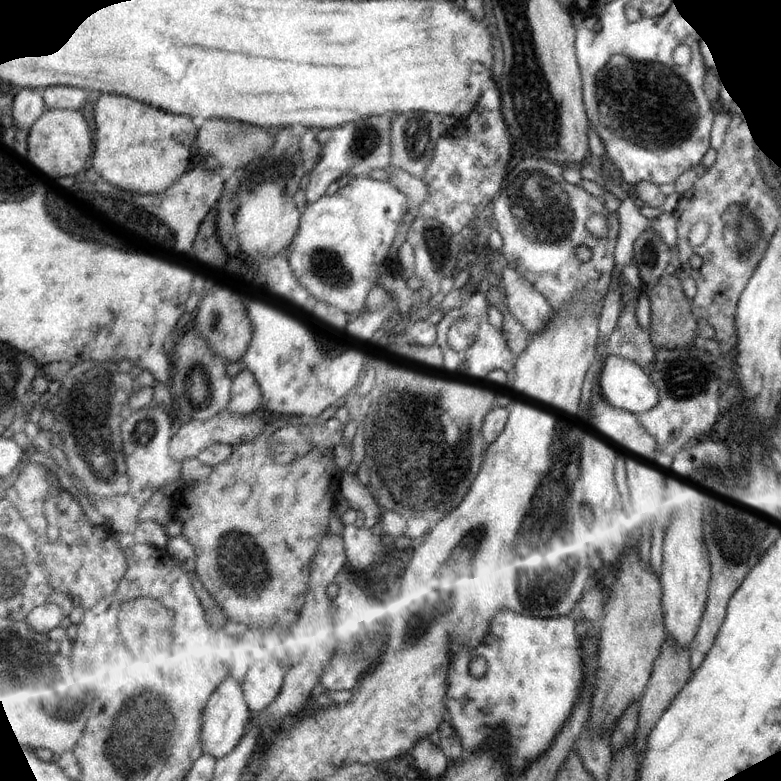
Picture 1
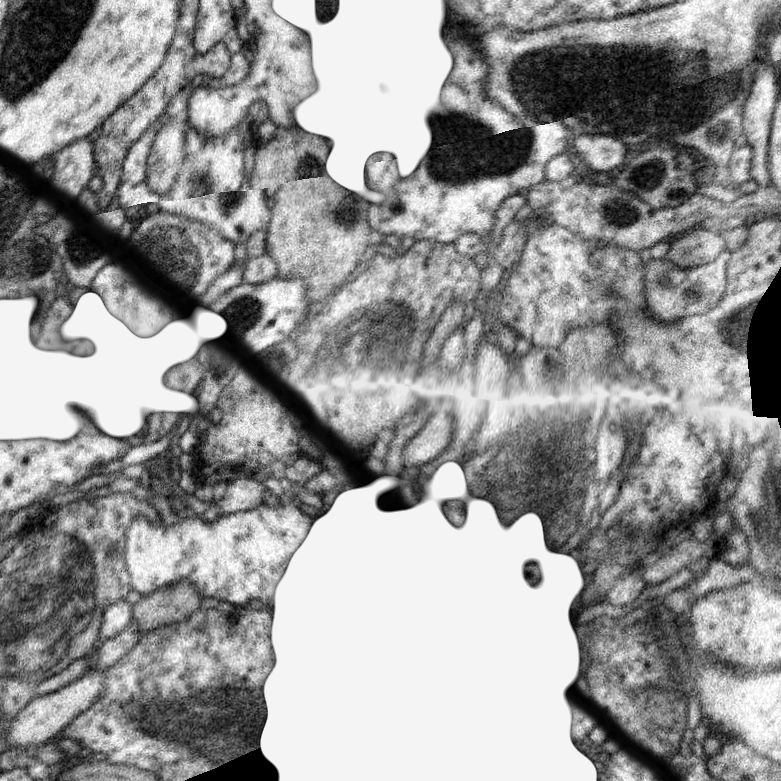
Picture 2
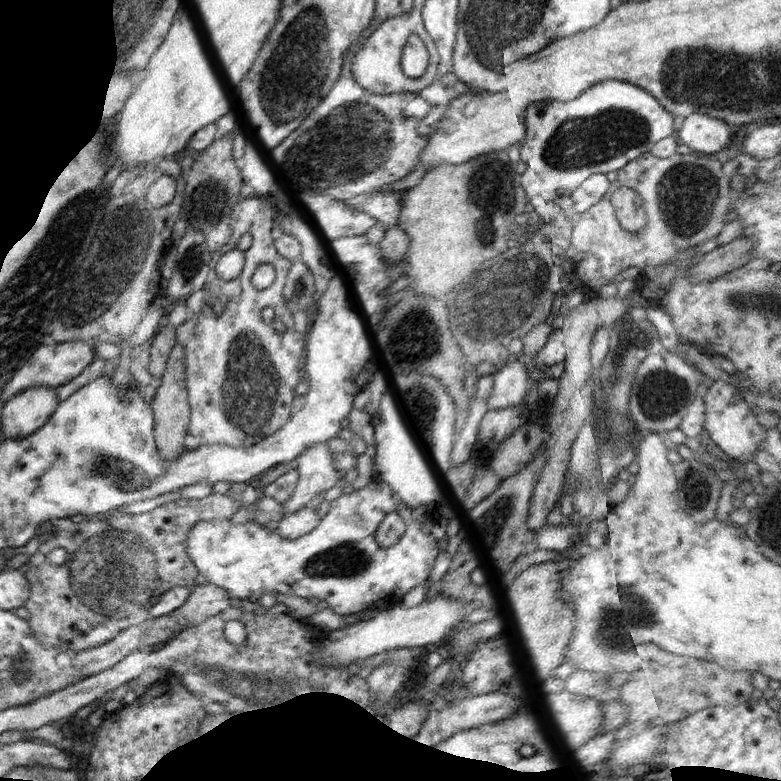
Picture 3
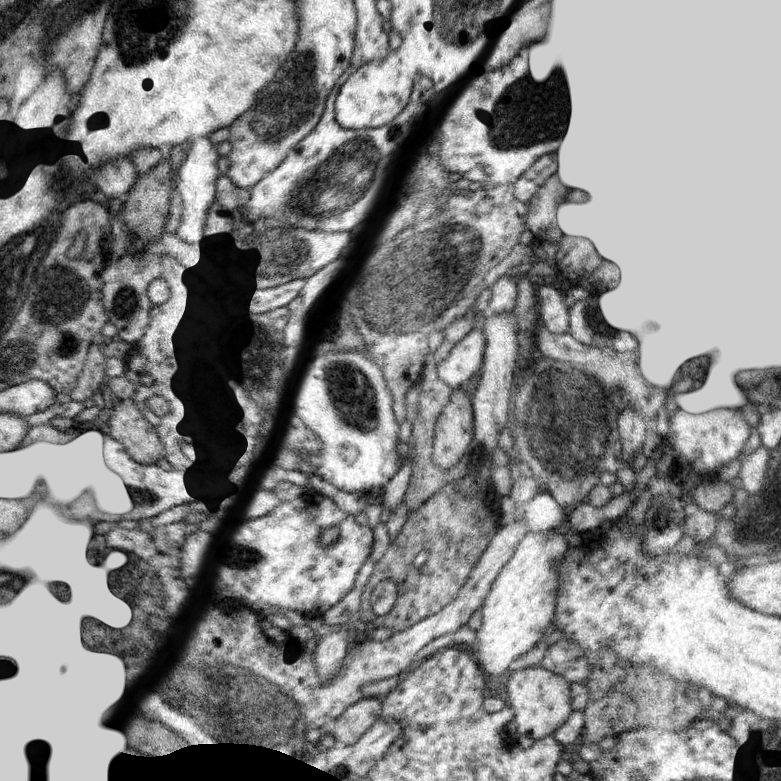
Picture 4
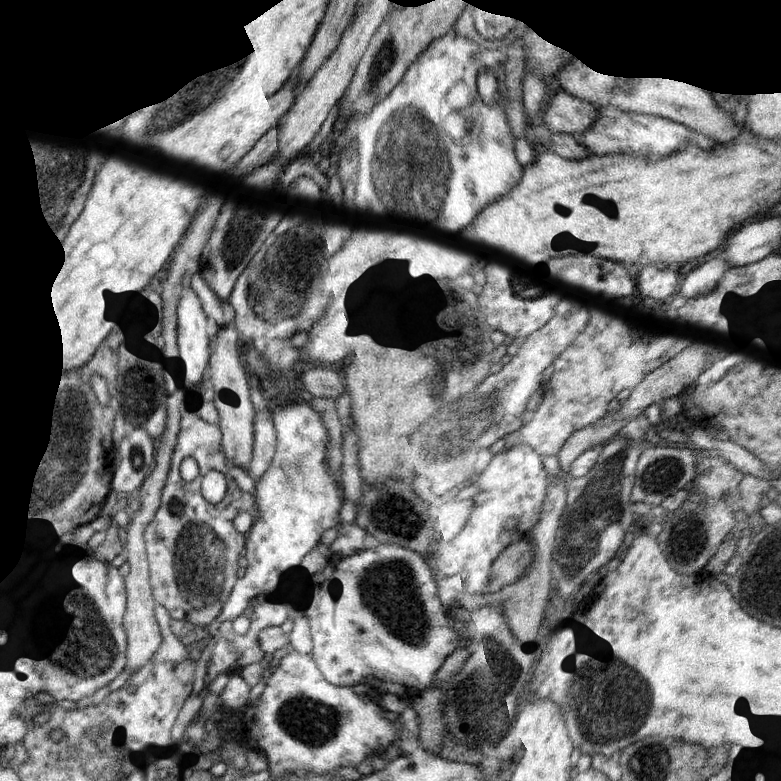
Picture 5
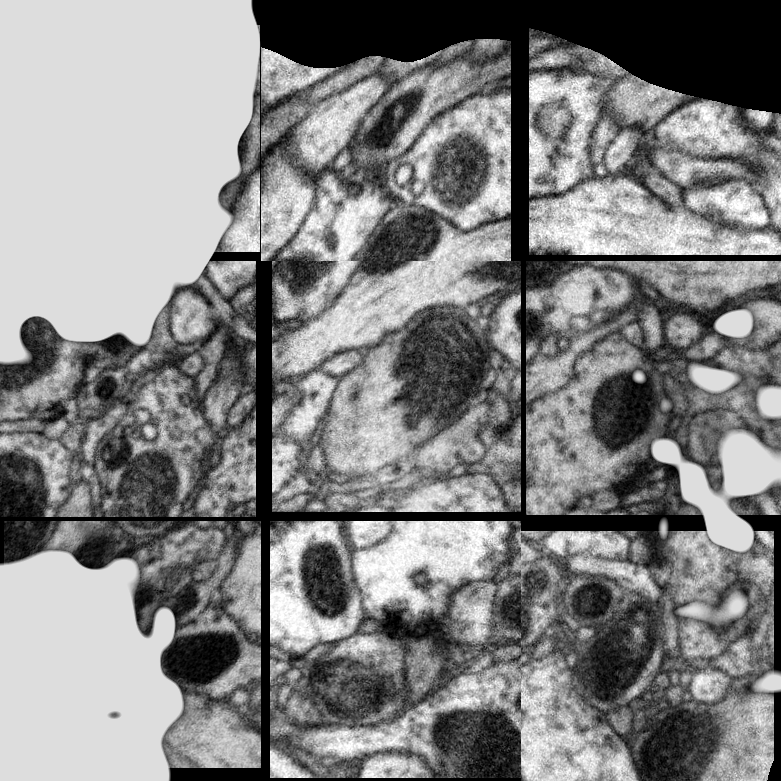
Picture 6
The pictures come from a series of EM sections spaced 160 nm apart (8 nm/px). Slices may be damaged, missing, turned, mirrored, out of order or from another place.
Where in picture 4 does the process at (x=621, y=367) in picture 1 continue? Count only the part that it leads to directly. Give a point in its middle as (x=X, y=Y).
(x=196, y=181)

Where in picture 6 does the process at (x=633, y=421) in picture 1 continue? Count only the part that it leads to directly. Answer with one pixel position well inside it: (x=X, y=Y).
(x=267, y=220)

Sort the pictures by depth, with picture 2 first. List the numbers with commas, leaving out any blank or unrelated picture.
2, 4, 3, 5, 6, 1

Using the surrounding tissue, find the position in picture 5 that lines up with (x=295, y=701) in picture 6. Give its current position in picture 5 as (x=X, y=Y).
(x=415, y=746)

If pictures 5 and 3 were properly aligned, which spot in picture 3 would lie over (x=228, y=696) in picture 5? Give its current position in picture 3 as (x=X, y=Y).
(x=264, y=538)

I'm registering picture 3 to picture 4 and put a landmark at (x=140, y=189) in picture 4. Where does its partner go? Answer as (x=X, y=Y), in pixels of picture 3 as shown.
(x=219, y=137)

